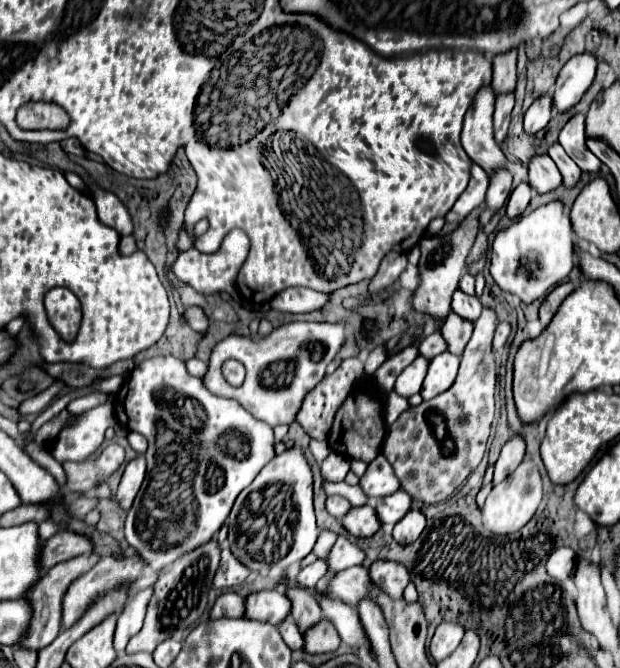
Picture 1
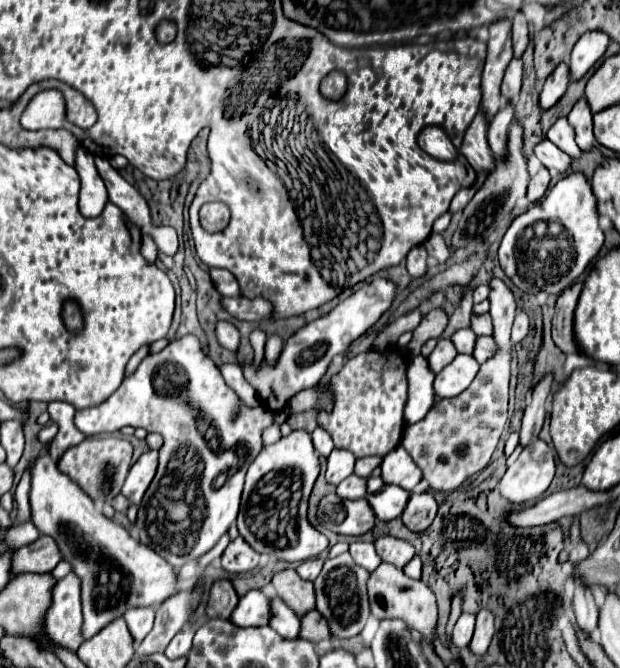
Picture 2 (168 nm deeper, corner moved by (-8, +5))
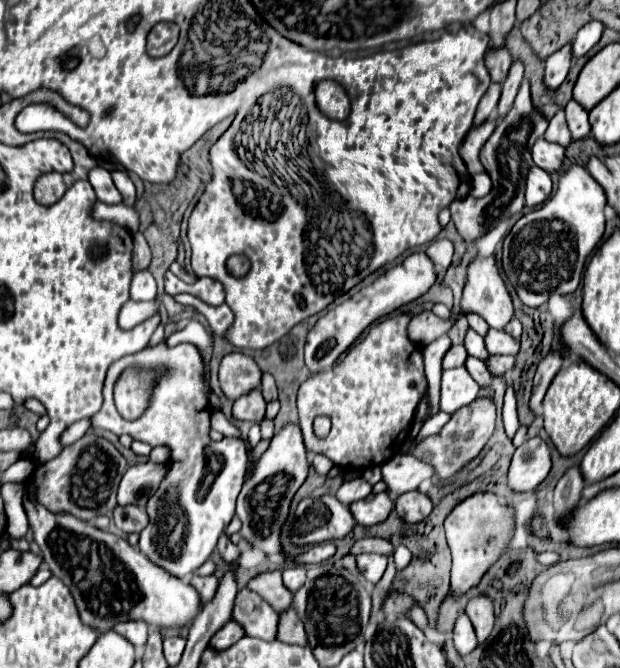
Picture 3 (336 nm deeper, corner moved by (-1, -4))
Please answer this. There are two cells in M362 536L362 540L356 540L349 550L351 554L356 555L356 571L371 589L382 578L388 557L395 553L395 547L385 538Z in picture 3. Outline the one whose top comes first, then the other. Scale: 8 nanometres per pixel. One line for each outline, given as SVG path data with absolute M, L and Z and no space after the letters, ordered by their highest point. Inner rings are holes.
M362 536L362 540L356 540L354 546L352 546L352 548L349 547L351 554L360 555L362 553L373 553L389 557L395 553L394 544L385 540L385 538Z
M362 553L356 555L355 558L356 571L362 575L366 586L371 589L382 578L382 574L386 570L388 557L373 553Z

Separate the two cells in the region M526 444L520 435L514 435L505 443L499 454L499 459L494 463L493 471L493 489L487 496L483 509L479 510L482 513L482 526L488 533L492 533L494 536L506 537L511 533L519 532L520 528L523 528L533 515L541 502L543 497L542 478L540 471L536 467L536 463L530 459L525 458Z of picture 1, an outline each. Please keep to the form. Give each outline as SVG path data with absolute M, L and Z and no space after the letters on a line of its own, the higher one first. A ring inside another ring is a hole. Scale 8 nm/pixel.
M514 435L505 443L499 459L494 463L493 486L503 482L517 469L517 466L525 459L525 447L526 444L520 435Z
M525 458L510 476L507 476L503 482L494 485L485 500L483 509L479 510L482 513L482 526L486 531L494 536L502 537L519 532L519 529L533 518L541 502L543 497L541 479L536 463Z

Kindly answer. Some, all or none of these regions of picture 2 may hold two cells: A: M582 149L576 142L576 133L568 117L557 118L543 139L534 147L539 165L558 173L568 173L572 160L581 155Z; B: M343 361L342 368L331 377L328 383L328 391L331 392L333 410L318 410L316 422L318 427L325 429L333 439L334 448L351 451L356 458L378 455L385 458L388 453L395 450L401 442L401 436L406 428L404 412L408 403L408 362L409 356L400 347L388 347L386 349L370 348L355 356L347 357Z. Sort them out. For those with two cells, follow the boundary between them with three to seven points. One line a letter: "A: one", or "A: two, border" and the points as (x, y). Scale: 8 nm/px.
A: two, border (546, 139), (548, 138), (572, 159)
B: one

